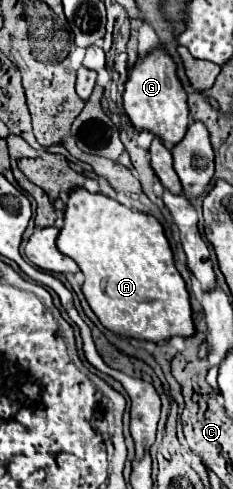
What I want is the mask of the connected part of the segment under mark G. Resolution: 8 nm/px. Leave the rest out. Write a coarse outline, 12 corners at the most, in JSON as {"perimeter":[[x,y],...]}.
{"perimeter":[[156,49],[130,67],[124,111],[168,149],[190,125],[176,63]]}

